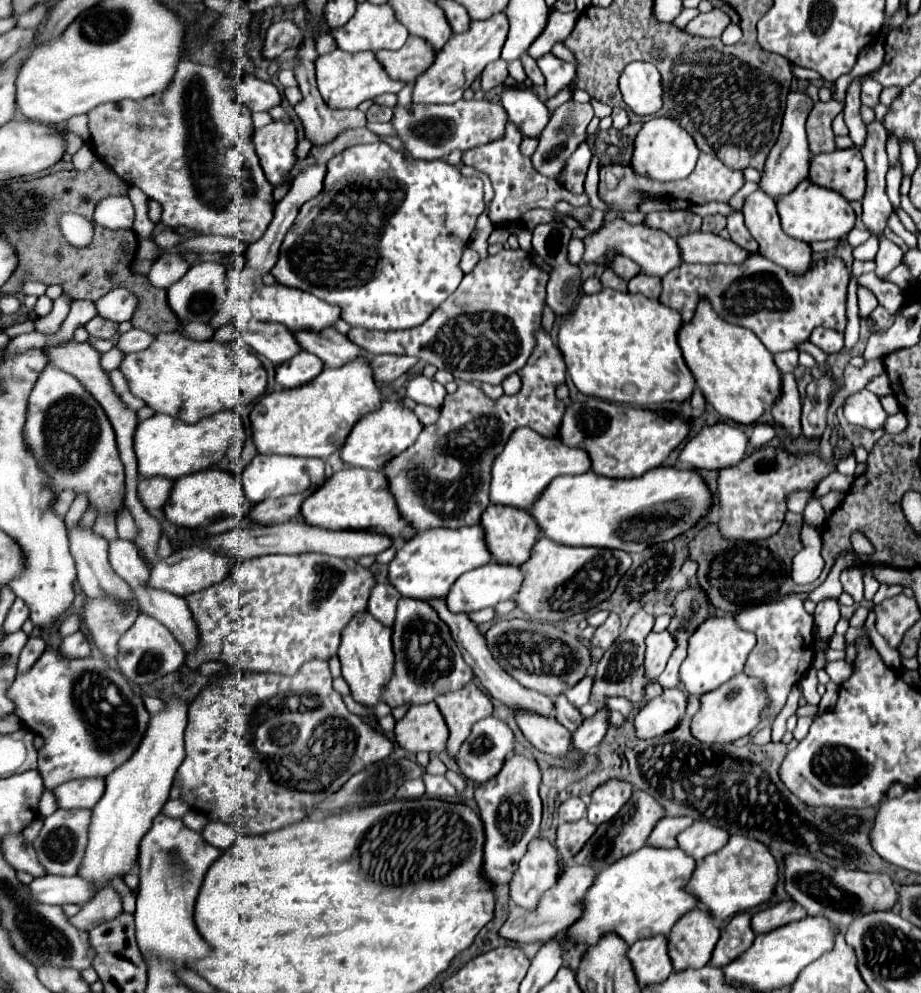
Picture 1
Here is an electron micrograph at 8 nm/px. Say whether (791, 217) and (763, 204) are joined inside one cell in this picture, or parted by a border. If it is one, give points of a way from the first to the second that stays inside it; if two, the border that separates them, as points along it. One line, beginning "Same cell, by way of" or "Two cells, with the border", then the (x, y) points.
Two cells, with the border (776, 201), (782, 230), (788, 236), (802, 242), (807, 242), (810, 245)

